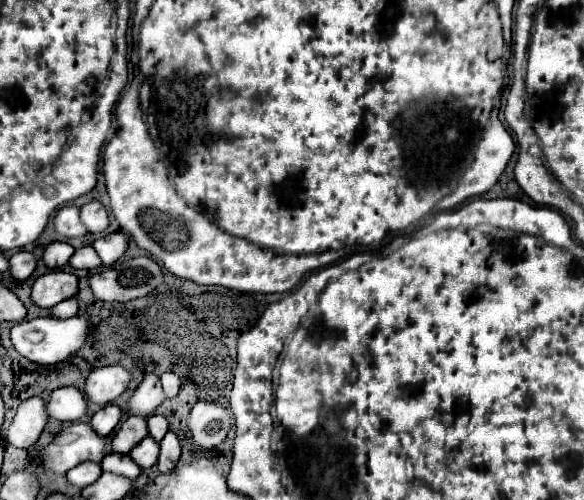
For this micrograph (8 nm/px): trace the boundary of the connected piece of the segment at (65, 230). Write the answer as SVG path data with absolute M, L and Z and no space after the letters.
M65 205L55 215L55 229L63 237L85 237L87 229L79 217L79 207Z

